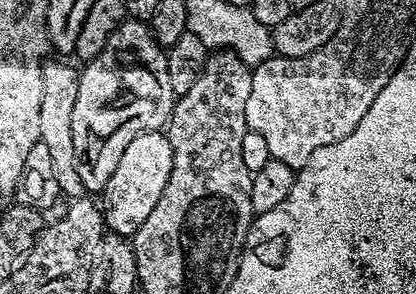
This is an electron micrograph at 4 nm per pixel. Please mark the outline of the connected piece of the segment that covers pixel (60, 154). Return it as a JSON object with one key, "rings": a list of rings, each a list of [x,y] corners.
{"rings":[[[43,62],[42,65],[44,97],[40,97],[40,141],[52,156],[59,192],[63,196],[70,195],[71,200],[81,199],[87,192],[80,181],[80,173],[76,173],[76,149],[72,145],[72,108],[76,105],[79,68],[50,62]]]}

